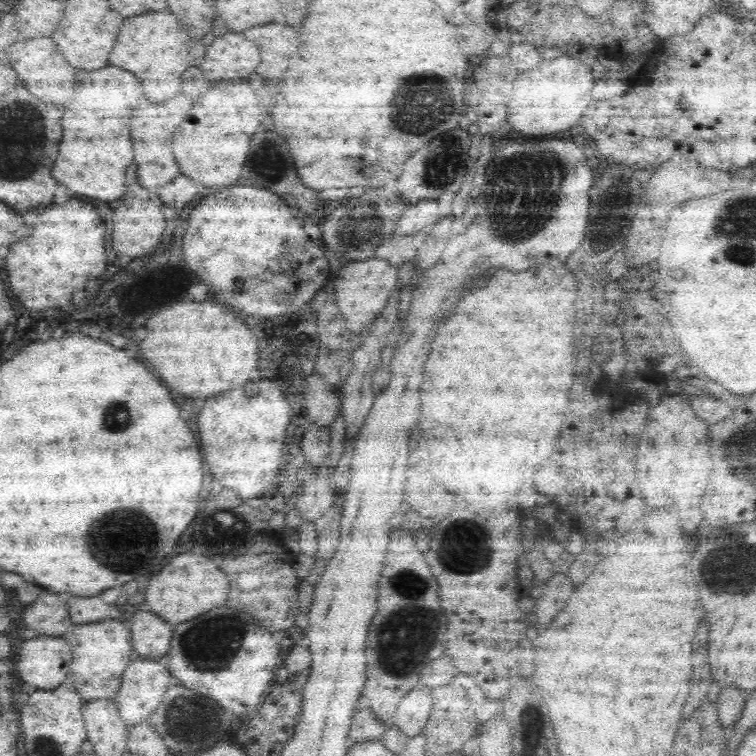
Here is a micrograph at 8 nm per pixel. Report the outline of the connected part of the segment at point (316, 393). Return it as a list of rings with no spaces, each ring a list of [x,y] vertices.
[[[320,376],[308,378],[308,390],[304,394],[307,423],[314,422],[327,427],[338,418],[342,410],[341,396],[332,392],[334,389],[324,378]]]

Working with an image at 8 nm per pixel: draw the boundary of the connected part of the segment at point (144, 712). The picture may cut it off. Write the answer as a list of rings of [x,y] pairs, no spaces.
[[[137,657],[131,659],[124,670],[120,688],[112,698],[118,707],[119,716],[126,725],[132,726],[147,721],[150,714],[153,714],[154,710],[160,706],[168,689],[166,686],[168,686],[170,676],[170,672],[166,672],[166,668],[154,660]]]

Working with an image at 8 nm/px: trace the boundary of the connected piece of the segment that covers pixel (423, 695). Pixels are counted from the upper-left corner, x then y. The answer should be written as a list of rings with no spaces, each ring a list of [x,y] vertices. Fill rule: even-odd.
[[[420,684],[409,690],[398,703],[394,722],[398,729],[410,737],[418,736],[426,729],[432,714],[432,689]]]

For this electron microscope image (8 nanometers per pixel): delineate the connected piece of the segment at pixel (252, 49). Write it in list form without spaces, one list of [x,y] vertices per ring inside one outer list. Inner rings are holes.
[[[228,32],[208,46],[202,72],[208,80],[248,78],[260,62],[258,54],[258,48],[244,34]]]

